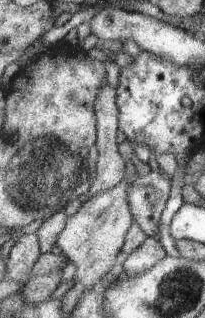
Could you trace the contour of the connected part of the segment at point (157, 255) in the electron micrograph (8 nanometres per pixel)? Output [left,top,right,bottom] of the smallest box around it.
[123,236,167,276]

